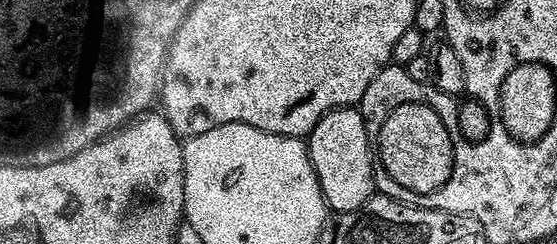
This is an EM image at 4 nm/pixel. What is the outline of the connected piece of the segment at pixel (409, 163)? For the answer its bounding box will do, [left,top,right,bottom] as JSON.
[375,103,452,191]

